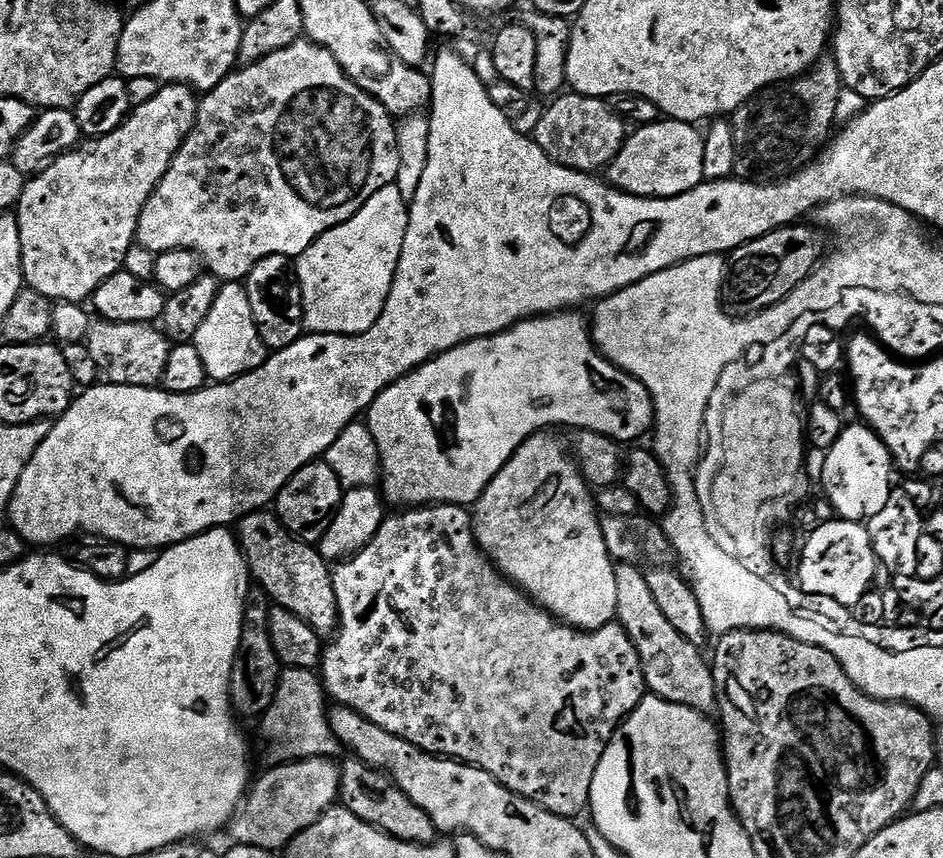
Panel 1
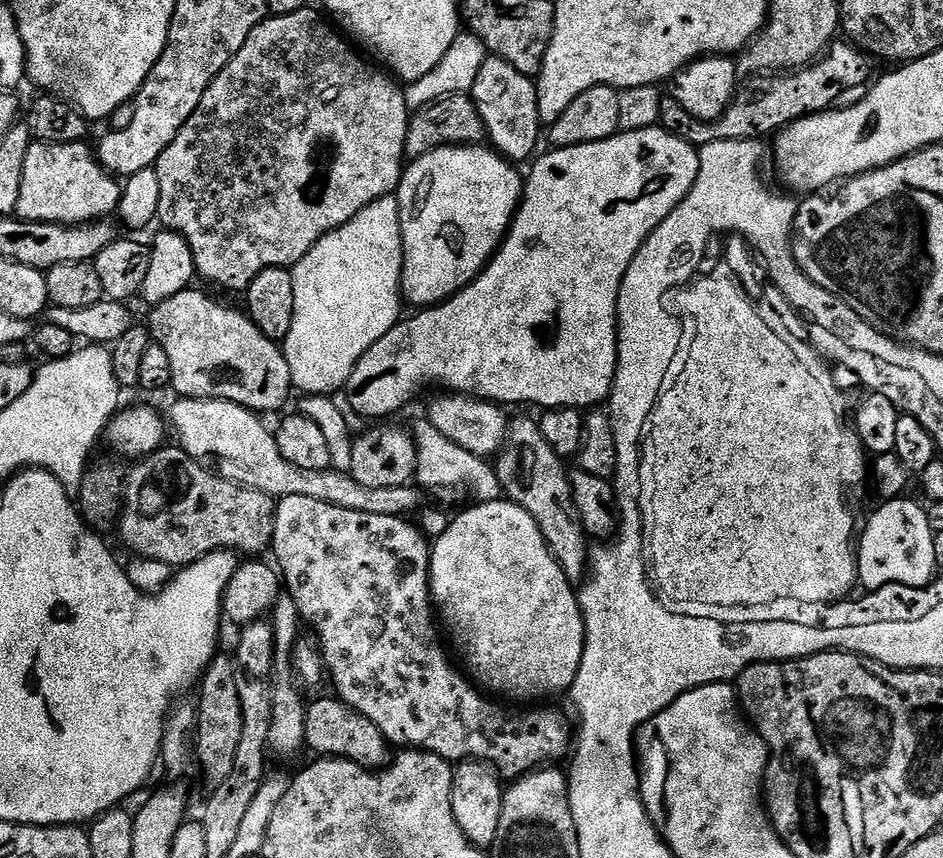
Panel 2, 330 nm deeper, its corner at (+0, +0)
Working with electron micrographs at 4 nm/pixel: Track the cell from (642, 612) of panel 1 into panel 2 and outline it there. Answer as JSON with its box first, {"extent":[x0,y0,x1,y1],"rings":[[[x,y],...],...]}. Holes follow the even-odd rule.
{"extent":[494,416,590,582],"rings":[[[520,416],[517,420],[515,417],[508,430],[508,442],[495,457],[494,467],[503,495],[521,504],[531,514],[569,580],[580,582],[590,568],[590,537],[584,531],[584,523],[574,502],[572,483],[568,480],[569,469],[564,468],[556,451],[537,421],[535,424],[528,416]]]}

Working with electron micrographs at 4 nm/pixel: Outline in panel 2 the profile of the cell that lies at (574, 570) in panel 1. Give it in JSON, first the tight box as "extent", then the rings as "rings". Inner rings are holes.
{"extent":[428,498,586,702],"rings":[[[501,498],[499,500],[476,502],[473,505],[473,508],[466,509],[461,516],[455,517],[453,515],[449,519],[446,531],[435,537],[434,543],[431,545],[432,561],[430,562],[430,574],[428,576],[432,580],[432,602],[446,632],[446,627],[448,627],[448,632],[452,635],[453,645],[451,644],[451,647],[454,652],[454,647],[456,647],[457,654],[462,659],[468,660],[470,667],[476,668],[477,677],[475,676],[475,679],[489,693],[497,692],[498,695],[509,696],[512,700],[532,700],[528,702],[543,701],[540,700],[543,696],[552,696],[555,692],[567,693],[578,674],[578,666],[582,666],[582,654],[586,642],[584,615],[580,612],[580,598],[577,589],[550,550],[538,522],[534,522],[534,518],[521,504],[516,504],[513,500],[507,498]]]}

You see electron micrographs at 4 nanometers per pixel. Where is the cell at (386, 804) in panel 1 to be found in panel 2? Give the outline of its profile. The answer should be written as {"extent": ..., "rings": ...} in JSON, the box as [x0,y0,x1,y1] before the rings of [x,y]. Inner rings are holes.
{"extent":[305,698,390,769],"rings":[[[338,698],[331,699],[316,700],[305,707],[305,745],[309,749],[312,747],[320,758],[349,760],[363,768],[383,769],[390,760],[390,745],[382,730],[378,730],[370,718],[358,714],[358,710],[349,704],[344,704]]]}

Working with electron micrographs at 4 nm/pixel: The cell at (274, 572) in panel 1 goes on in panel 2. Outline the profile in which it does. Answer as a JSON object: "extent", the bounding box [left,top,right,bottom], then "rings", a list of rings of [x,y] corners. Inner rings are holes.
{"extent":[118,446,277,570],"rings":[[[179,446],[168,447],[161,447],[160,451],[143,457],[142,462],[133,463],[136,465],[131,465],[130,471],[127,473],[127,483],[124,486],[125,504],[120,515],[118,535],[120,534],[124,539],[124,544],[130,551],[136,552],[132,554],[145,560],[166,562],[172,565],[173,569],[179,570],[185,564],[193,564],[211,552],[221,550],[235,550],[237,553],[248,552],[244,554],[267,553],[272,547],[274,538],[277,501],[256,489],[245,488],[240,484],[235,484],[234,481],[228,481],[204,467],[203,464],[185,458],[186,455]],[[168,460],[180,460],[172,472],[177,484],[176,497],[173,500],[168,500],[167,494],[160,489],[159,482],[152,480],[156,476],[156,468],[166,467]]]}

